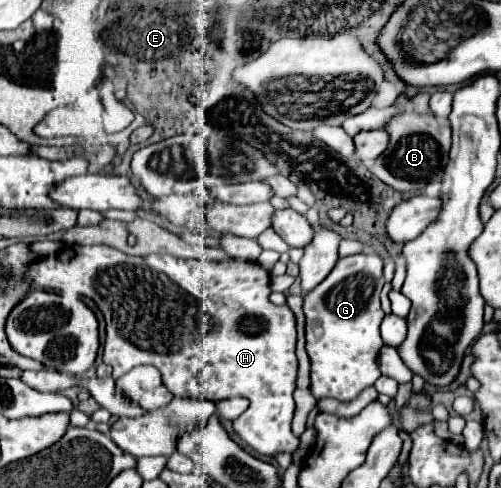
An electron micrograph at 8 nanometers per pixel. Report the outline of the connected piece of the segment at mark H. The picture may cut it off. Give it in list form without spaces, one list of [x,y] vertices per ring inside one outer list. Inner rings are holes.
[[[67,246],[65,250],[61,250],[55,256],[47,256],[41,258],[37,262],[31,264],[33,272],[23,274],[23,280],[29,286],[35,286],[37,290],[49,290],[49,292],[59,292],[60,296],[67,298],[79,298],[82,301],[83,296],[93,298],[93,302],[97,304],[97,308],[103,312],[105,318],[105,346],[103,346],[103,362],[113,366],[113,378],[123,376],[125,372],[129,372],[131,368],[139,366],[139,364],[151,364],[161,372],[163,384],[167,386],[167,390],[173,396],[179,398],[203,398],[203,400],[223,400],[223,398],[233,398],[233,396],[243,396],[249,400],[249,408],[233,422],[233,430],[235,434],[245,440],[255,452],[263,454],[263,456],[275,456],[277,452],[293,452],[299,446],[299,438],[293,436],[291,432],[291,418],[293,418],[293,410],[295,410],[295,402],[293,402],[293,390],[295,390],[295,376],[297,376],[297,356],[295,356],[295,342],[297,342],[297,330],[295,330],[295,316],[289,310],[289,306],[275,306],[269,296],[271,296],[271,276],[265,268],[261,268],[257,262],[249,262],[249,260],[241,260],[241,258],[225,258],[225,260],[183,260],[183,258],[175,258],[175,256],[161,256],[161,254],[153,254],[153,256],[127,256],[111,246]],[[201,310],[203,314],[209,316],[209,332],[201,336]]]

